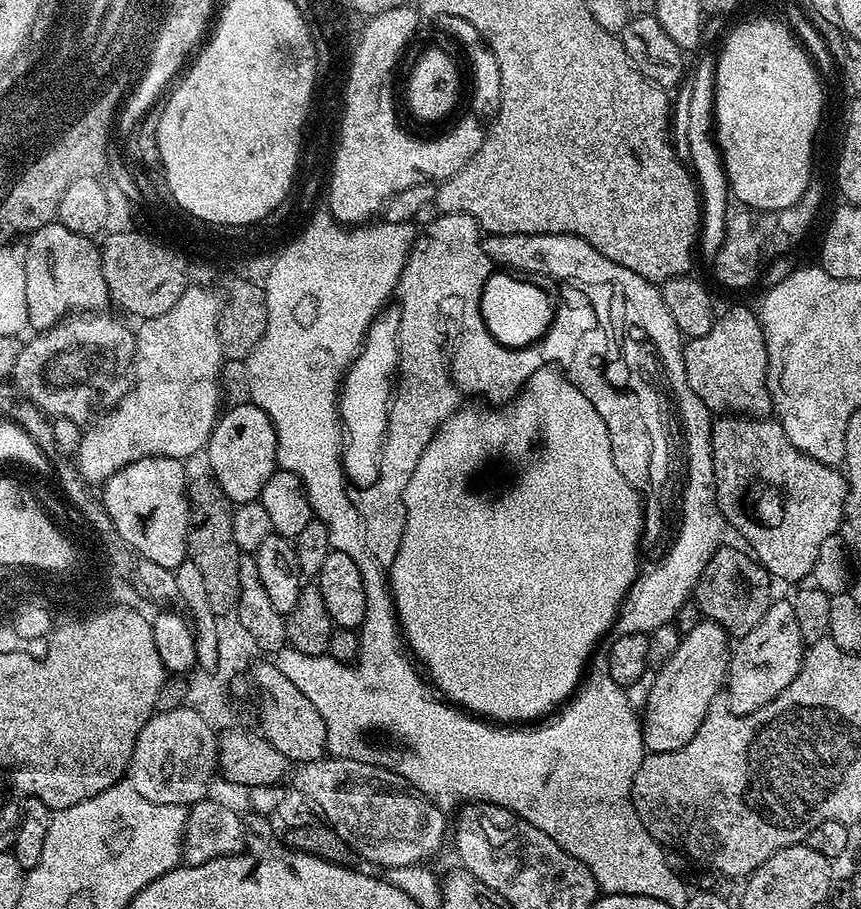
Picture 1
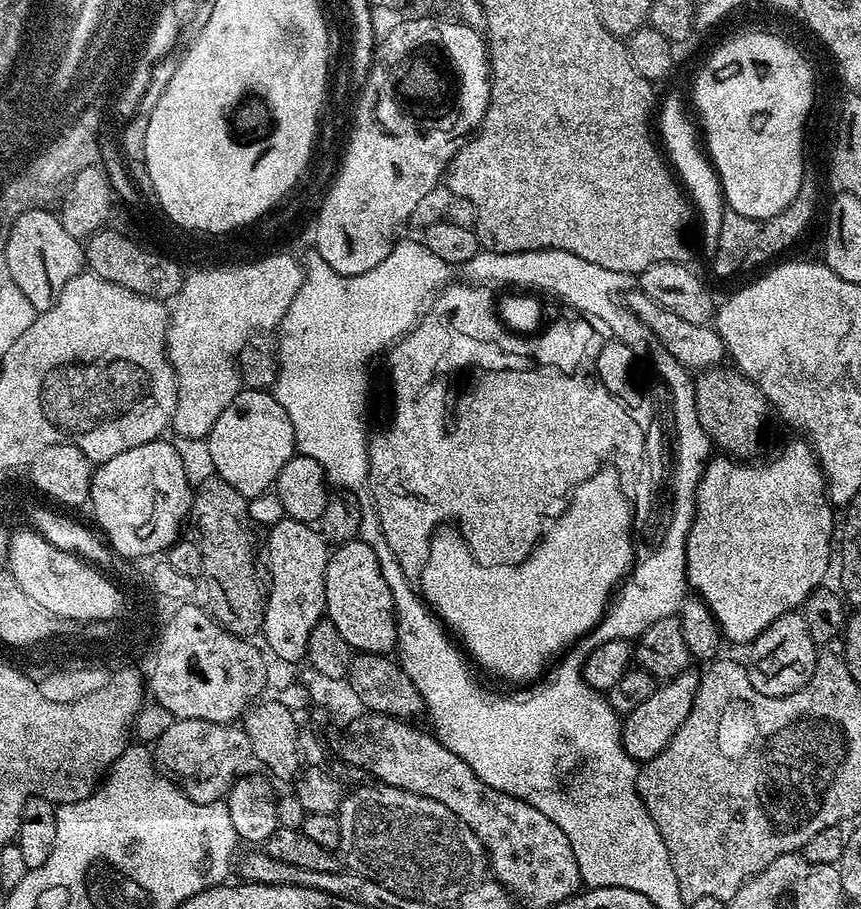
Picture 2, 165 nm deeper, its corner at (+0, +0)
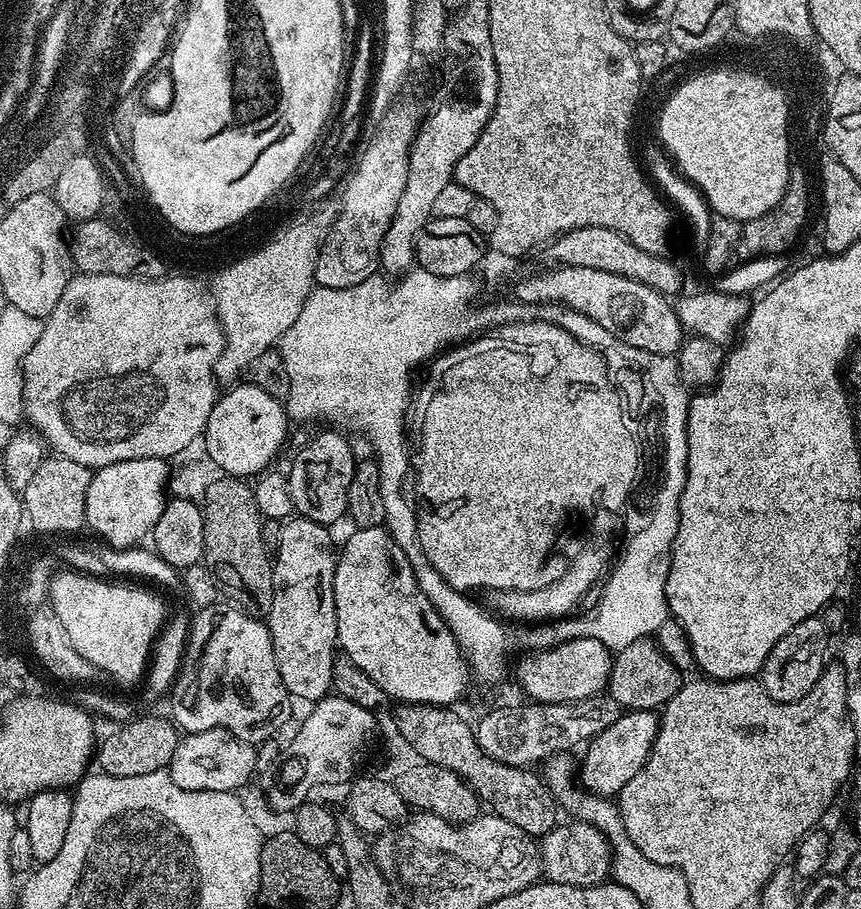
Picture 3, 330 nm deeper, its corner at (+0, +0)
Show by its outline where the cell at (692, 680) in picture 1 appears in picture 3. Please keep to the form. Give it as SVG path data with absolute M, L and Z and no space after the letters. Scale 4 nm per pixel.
M625 711L618 722L610 726L610 730L602 730L602 734L598 734L583 749L584 761L578 764L578 780L583 791L605 798L619 797L626 782L630 782L630 778L634 778L634 774L646 766L646 758L650 758L650 750L659 729L660 718L655 711Z

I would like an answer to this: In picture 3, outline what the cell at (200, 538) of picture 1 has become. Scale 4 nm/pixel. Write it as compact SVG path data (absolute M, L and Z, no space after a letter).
M221 475L204 491L202 509L205 522L203 563L207 564L229 601L257 618L267 617L272 605L272 565L270 548L264 545L265 521L254 502L252 484L247 479Z

